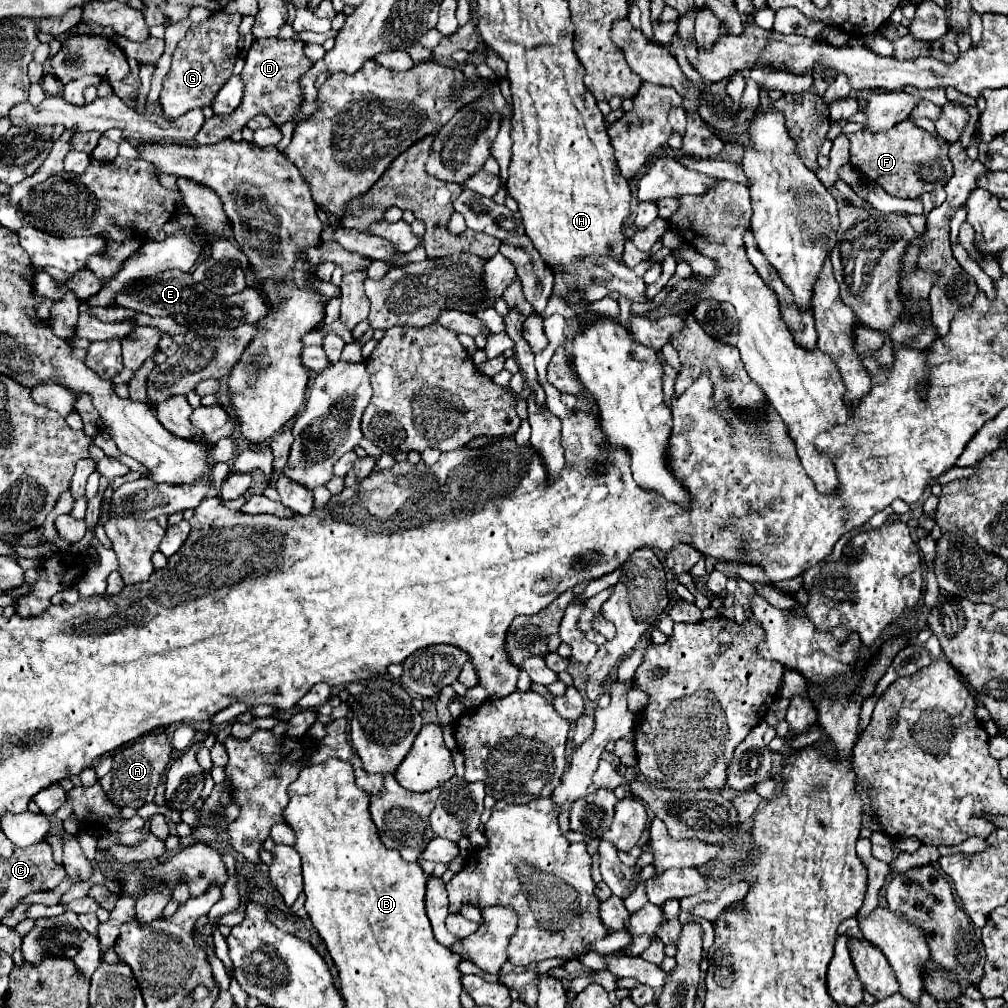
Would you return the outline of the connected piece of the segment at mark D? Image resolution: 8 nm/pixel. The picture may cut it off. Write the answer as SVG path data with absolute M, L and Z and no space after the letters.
M261 38L261 40L255 40L253 46L249 48L247 56L245 56L245 68L241 72L245 90L243 90L243 102L239 104L239 110L235 110L235 114L229 114L227 118L213 116L213 118L205 120L203 128L195 136L195 142L197 144L217 144L223 138L231 136L235 130L241 130L247 124L247 120L255 118L257 114L269 116L275 126L285 124L287 120L291 120L291 114L295 114L295 110L299 110L299 102L303 100L303 90L299 90L299 78L303 78L303 74L307 74L307 70L311 66L313 66L313 62L305 56L305 44L301 40L277 40L277 38Z

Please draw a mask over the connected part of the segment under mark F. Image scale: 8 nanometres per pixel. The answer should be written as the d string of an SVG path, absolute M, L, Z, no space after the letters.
M909 120L899 122L887 132L855 132L847 134L851 142L851 164L867 180L883 186L899 198L921 198L931 188L945 186L953 174L953 164L947 156L949 142L933 136L923 128L911 126Z

